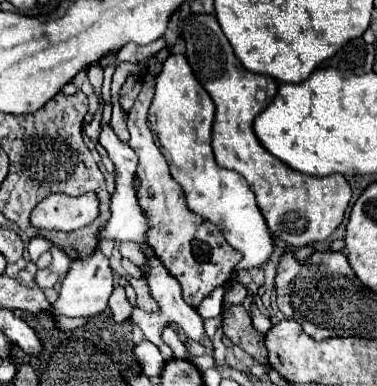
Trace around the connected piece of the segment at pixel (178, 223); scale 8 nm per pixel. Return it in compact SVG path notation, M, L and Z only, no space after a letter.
M148 58L148 64L150 64L150 68L148 68L146 76L142 78L142 92L136 98L132 110L128 112L128 130L130 130L128 144L138 154L138 160L140 160L138 170L136 170L140 182L142 182L142 186L138 190L138 204L142 206L146 220L148 220L146 238L148 238L150 246L154 246L154 252L158 254L158 258L162 258L162 264L170 270L170 274L174 274L174 278L178 278L178 282L182 286L182 298L192 308L198 308L200 302L206 296L210 296L218 284L226 284L230 280L242 254L238 254L238 250L230 248L230 244L222 238L222 232L212 222L208 222L206 218L188 210L182 186L174 184L168 162L162 156L162 152L158 150L158 146L154 144L152 132L148 130L148 124L146 124L146 112L148 112L148 106L150 106L152 94L154 94L154 76L160 72L162 64L156 62L154 58Z

